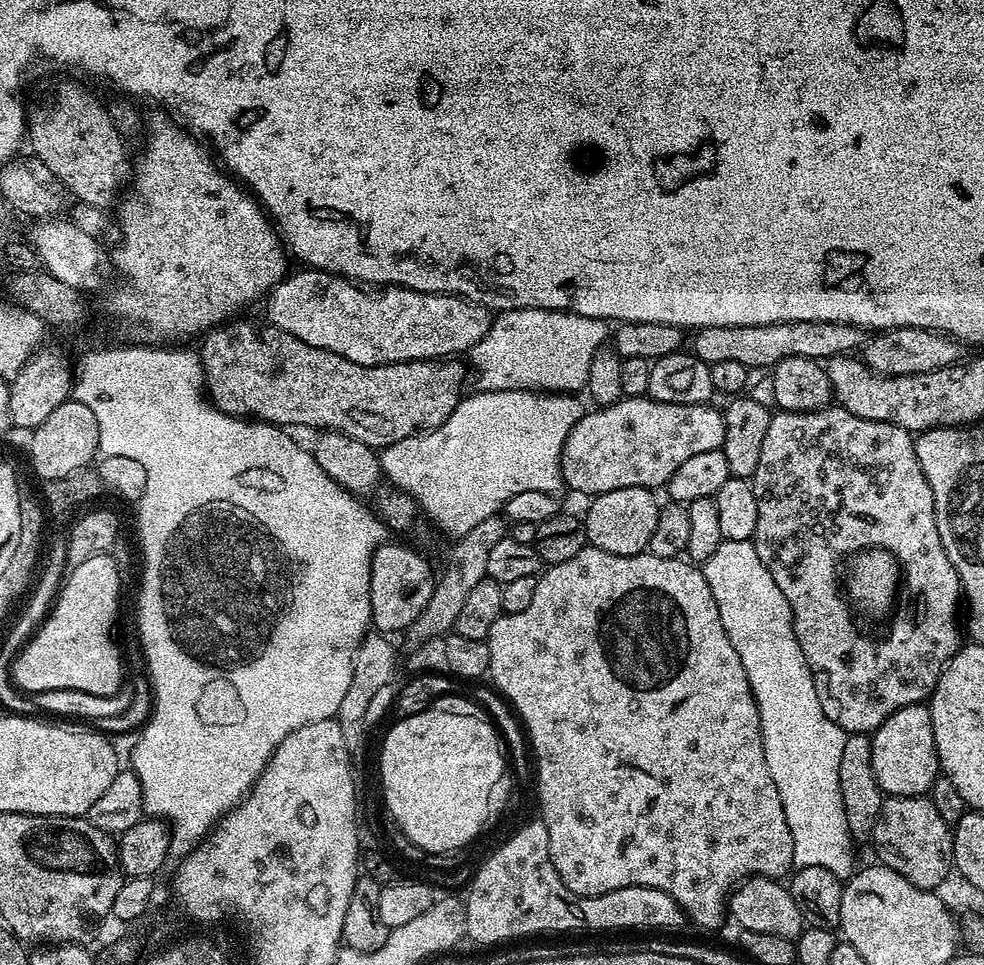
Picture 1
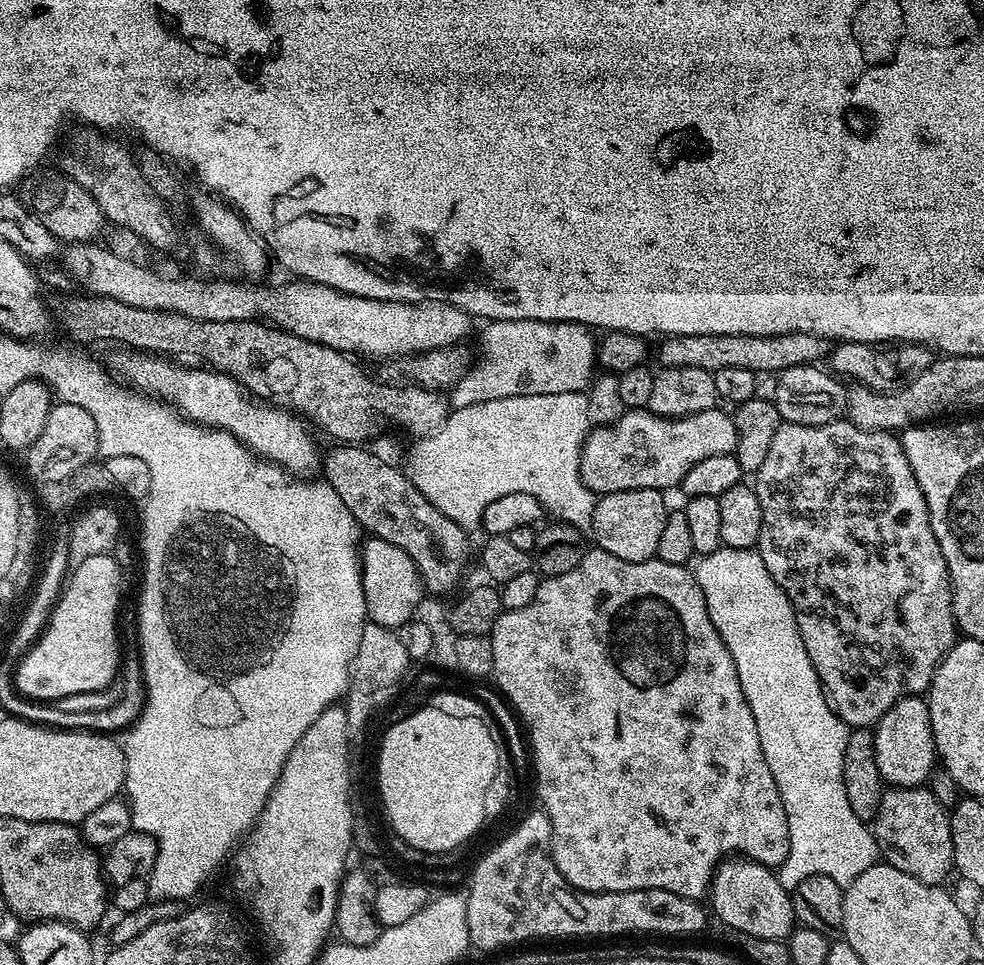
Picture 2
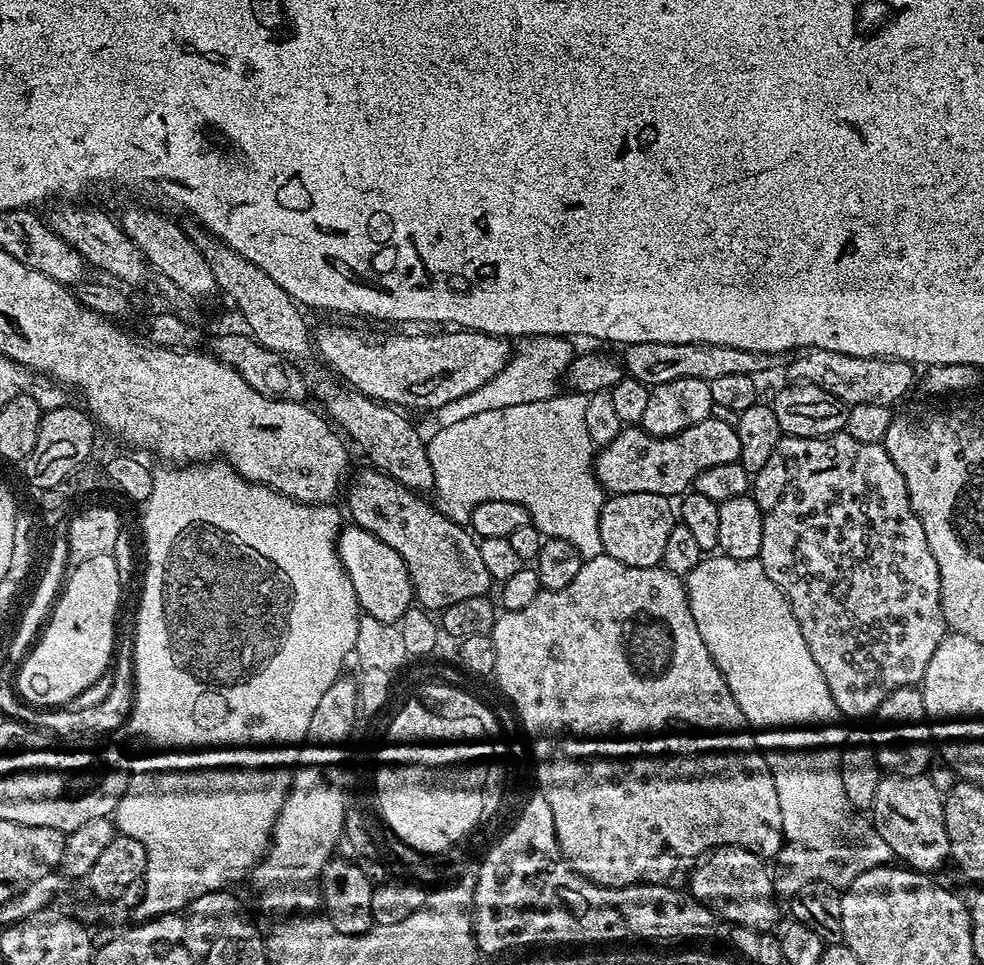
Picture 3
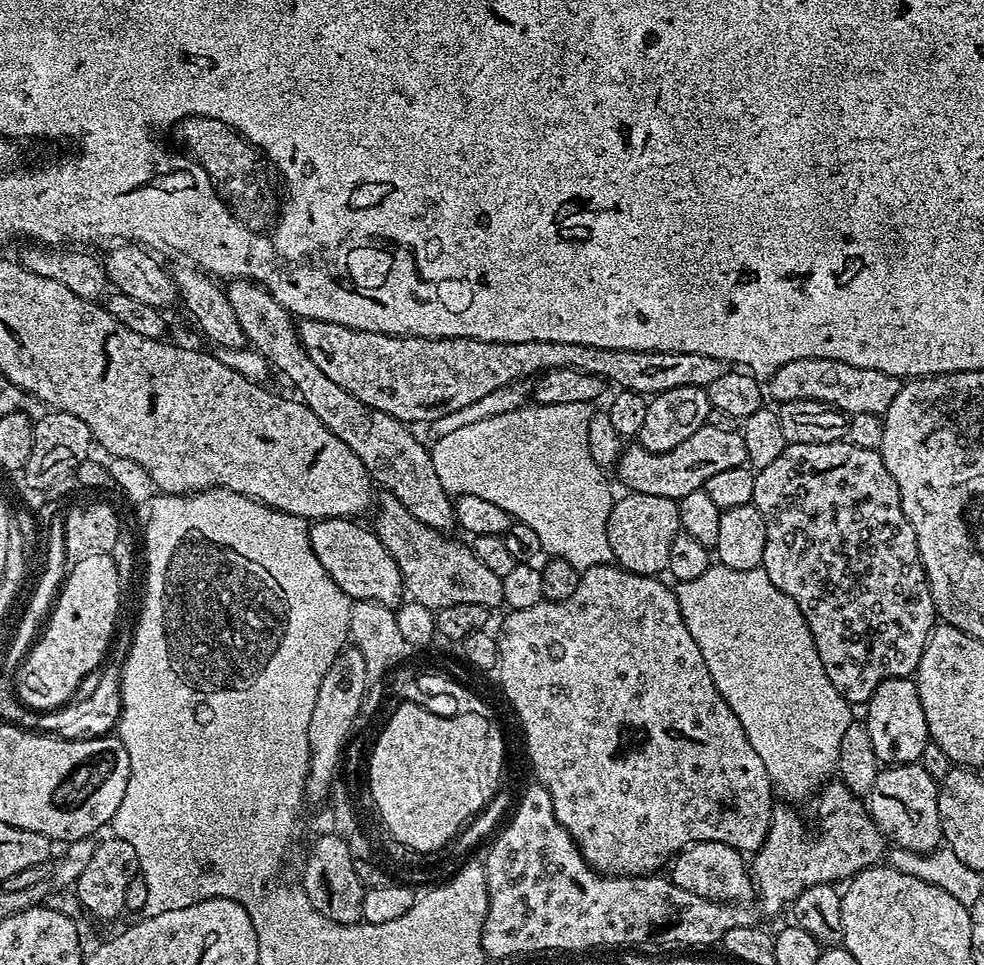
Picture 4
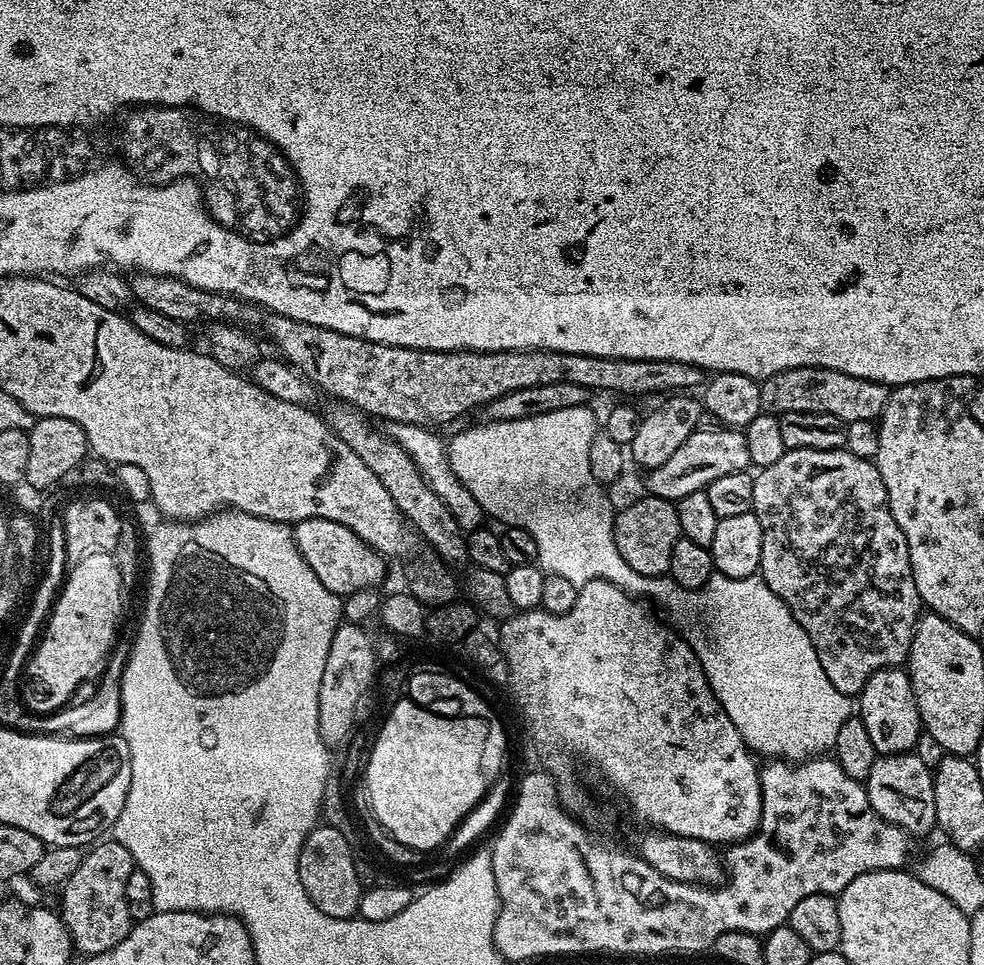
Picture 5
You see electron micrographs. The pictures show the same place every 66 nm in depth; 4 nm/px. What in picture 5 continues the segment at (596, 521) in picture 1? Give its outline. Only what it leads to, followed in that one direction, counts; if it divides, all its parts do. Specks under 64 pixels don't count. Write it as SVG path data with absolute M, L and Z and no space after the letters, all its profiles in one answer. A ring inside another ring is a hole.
M644 494L641 500L636 500L616 512L614 542L618 546L618 554L622 554L622 558L626 558L626 562L630 562L634 570L638 570L638 574L665 575L670 566L670 554L674 554L674 542L678 542L681 538L678 514L673 501Z

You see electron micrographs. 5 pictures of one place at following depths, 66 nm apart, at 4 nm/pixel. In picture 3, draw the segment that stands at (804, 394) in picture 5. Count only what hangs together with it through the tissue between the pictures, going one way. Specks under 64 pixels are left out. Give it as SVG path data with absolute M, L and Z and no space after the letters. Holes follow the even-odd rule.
M813 348L805 351L788 368L788 380L802 384L813 384L821 387L822 390L840 399L849 406L854 404L886 404L895 405L895 400L900 400L912 388L913 365L907 364L905 360L890 360L882 356L874 358L858 358L850 354L838 354L834 350L822 350Z

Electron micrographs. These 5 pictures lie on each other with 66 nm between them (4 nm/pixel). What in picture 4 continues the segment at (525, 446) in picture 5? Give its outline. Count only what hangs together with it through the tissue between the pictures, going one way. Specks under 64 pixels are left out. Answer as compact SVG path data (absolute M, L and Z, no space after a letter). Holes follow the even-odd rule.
M532 402L527 406L510 410L509 413L482 418L480 422L471 423L470 426L459 427L458 430L451 431L446 437L438 438L431 445L430 451L435 473L438 474L439 481L450 497L477 496L478 498L486 498L486 502L494 502L494 506L502 506L502 510L506 510L512 516L513 521L530 526L530 530L534 530L534 534L538 534L545 553L549 557L570 562L570 566L581 570L609 563L612 560L612 551L610 550L610 542L606 538L606 522L614 503L614 495L612 496L612 488L608 485L607 478L604 477L607 476L605 469L599 468L594 462L594 458L590 458L590 442L586 438L586 432L590 430L590 418L593 415L593 409L582 402L562 402L554 406L542 406ZM716 562L709 566L706 574L701 574L690 582L677 583L674 591L678 606L682 610L682 618L686 622L686 630L690 630L690 638L694 638L694 642L698 642L698 650L702 650L706 670L710 670L718 694L722 694L722 698L730 706L730 710L734 710L738 722L742 722L742 730L746 730L746 738L750 738L750 746L754 746L754 751L758 753L758 758L762 758L762 766L766 766L775 791L779 795L781 792L785 796L781 797L788 802L804 800L807 796L815 797L825 781L831 777L828 775L833 775L836 772L838 750L842 746L842 734L846 734L846 726L850 726L854 722L854 716L852 716L854 708L853 705L844 701L842 694L838 694L838 690L834 690L834 682L830 682L830 678L826 678L822 658L818 658L814 638L808 632L806 622L802 618L796 603L789 596L784 596L782 590L778 590L778 586L774 586L774 582L770 582L770 578L763 566L754 570L730 570L724 564Z

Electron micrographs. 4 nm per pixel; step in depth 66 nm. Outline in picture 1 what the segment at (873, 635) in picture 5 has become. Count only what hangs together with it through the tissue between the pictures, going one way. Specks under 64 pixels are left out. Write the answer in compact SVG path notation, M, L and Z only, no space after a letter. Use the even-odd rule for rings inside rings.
M827 406L810 412L780 410L773 415L770 427L766 430L766 439L762 442L762 454L758 457L758 470L750 479L754 498L758 498L758 526L754 537L758 558L762 558L766 570L770 570L770 578L774 578L774 582L778 582L778 590L782 590L782 594L786 594L786 602L790 602L792 625L794 626L794 634L798 638L798 646L806 658L808 669L822 681L820 701L826 718L830 718L830 722L838 724L845 734L871 734L882 726L882 722L886 722L886 718L890 718L890 714L911 704L925 703L931 697L933 690L936 689L936 683L942 670L948 665L952 655L959 652L962 647L962 639L960 640L962 624L961 621L960 624L956 621L956 607L961 607L962 593L958 574L954 570L954 566L942 546L942 538L938 534L934 494L930 490L930 484L924 477L924 471L918 462L913 433L907 432L902 426L894 426L890 422L870 422L866 418L858 418L854 414L850 414L850 410L839 406ZM871 547L882 548L893 556L902 573L902 591L898 596L898 607L891 613L891 616L893 615L892 625L889 626L888 633L881 640L875 640L874 637L860 632L855 618L852 617L851 610L848 609L849 601L842 591L841 577L840 580L836 577L836 567L840 564L840 556L848 558Z

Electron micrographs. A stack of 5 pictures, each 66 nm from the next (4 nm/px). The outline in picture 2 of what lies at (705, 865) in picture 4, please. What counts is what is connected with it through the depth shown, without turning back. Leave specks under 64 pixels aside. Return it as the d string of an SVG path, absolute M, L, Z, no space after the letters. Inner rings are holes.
M735 856L721 861L712 877L708 902L720 921L743 936L785 941L796 927L789 889L782 886L773 869L747 857Z

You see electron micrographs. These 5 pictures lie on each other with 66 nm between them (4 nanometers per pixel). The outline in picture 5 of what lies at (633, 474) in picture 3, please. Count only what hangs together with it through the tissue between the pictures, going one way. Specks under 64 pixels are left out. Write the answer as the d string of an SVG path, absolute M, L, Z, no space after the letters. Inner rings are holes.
M727 426L701 427L690 434L678 450L662 466L651 469L647 473L647 491L663 500L677 501L686 498L686 494L694 494L707 490L714 478L722 478L722 474L743 472L752 464L750 450L746 448L746 438L743 431Z

